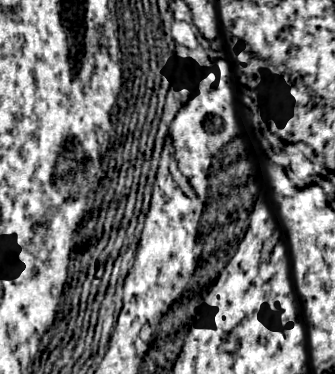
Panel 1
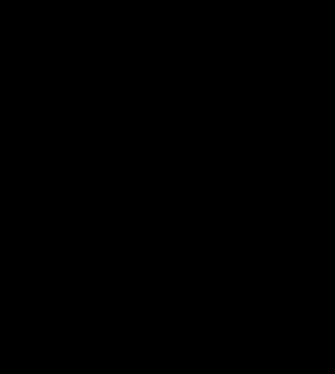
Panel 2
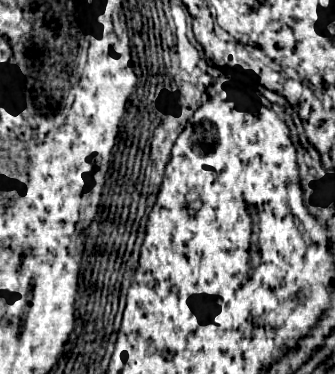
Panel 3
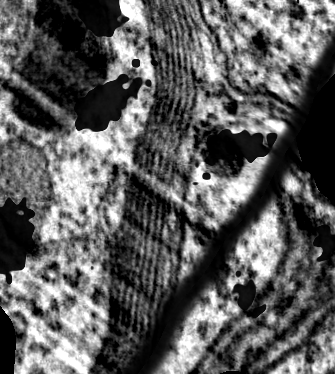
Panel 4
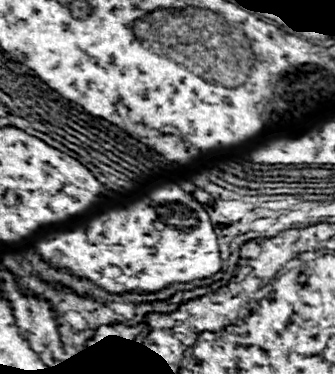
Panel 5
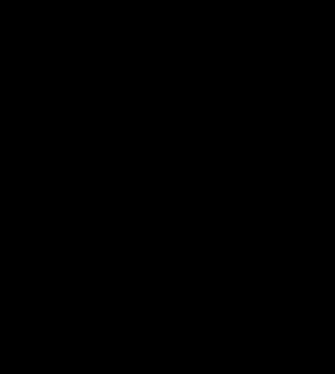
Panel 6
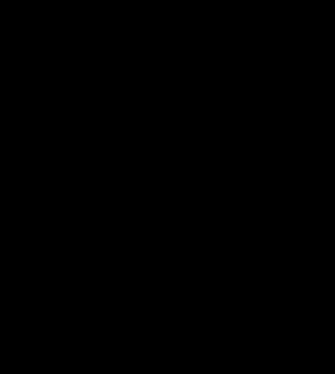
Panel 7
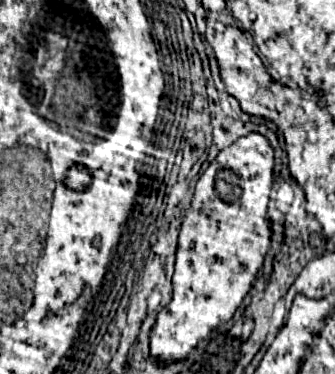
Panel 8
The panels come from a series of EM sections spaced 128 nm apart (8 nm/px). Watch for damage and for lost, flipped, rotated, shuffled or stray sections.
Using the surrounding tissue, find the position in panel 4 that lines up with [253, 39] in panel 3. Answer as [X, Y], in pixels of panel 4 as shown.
[274, 53]

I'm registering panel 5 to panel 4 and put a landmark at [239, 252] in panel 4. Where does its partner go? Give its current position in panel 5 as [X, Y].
[59, 243]

